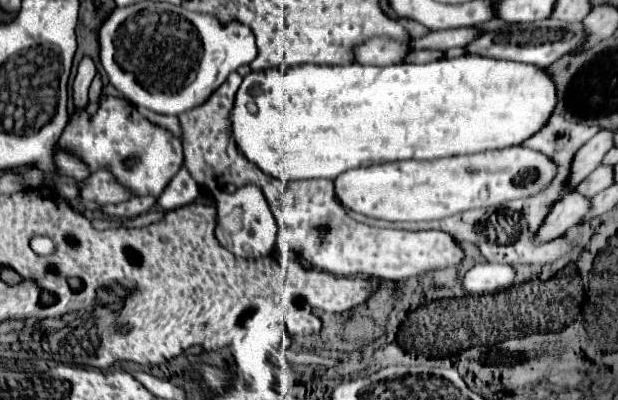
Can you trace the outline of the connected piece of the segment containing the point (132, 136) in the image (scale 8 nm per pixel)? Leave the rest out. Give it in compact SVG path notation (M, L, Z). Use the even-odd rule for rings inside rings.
M107 95L99 99L99 109L91 119L85 111L71 117L59 139L59 147L83 159L91 173L107 165L117 181L133 189L135 195L157 197L183 165L181 141L171 131L145 119L129 101ZM127 159L133 159L131 167L125 165Z

